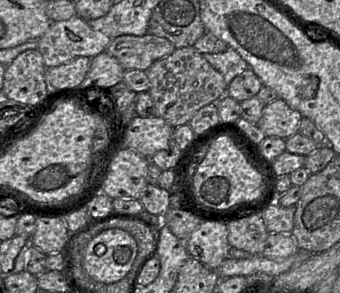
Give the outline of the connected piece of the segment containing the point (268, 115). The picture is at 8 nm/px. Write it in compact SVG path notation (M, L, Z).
M278 97L264 106L257 126L267 137L287 139L298 133L302 117L299 111Z

